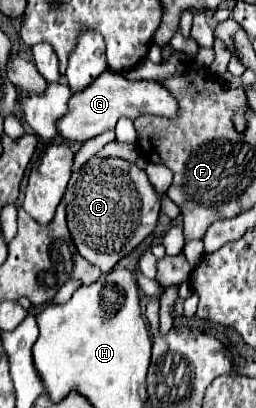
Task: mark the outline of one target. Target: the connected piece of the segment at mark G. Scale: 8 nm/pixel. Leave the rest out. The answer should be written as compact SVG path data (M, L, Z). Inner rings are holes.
M102 72L92 84L88 84L80 92L72 92L68 112L56 122L58 136L62 136L66 142L88 142L102 134L104 130L110 130L116 126L118 118L138 118L140 114L158 114L158 116L176 116L178 114L178 102L166 88L162 88L158 82L152 80L138 80L130 82L122 74L110 74Z

